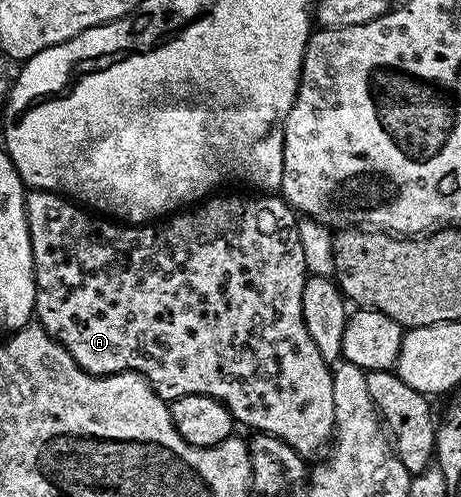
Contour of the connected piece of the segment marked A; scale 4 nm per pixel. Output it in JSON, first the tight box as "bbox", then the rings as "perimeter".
{"bbox":[25,190,335,457],"perimeter":[[[30,190],[25,196],[25,216],[27,217],[27,229],[29,230],[31,253],[33,254],[33,276],[35,277],[35,285],[37,286],[35,305],[33,306],[36,322],[40,323],[41,328],[43,328],[52,339],[59,341],[59,345],[63,345],[63,349],[67,349],[67,353],[71,353],[71,357],[75,357],[77,364],[87,373],[91,373],[92,375],[117,375],[120,371],[135,371],[152,385],[153,392],[158,397],[166,401],[172,401],[179,397],[187,397],[188,395],[215,397],[233,414],[234,420],[236,420],[240,426],[242,423],[245,427],[254,427],[252,429],[254,432],[279,437],[283,441],[287,441],[287,445],[294,447],[302,457],[317,455],[321,450],[324,452],[326,448],[330,446],[331,440],[335,435],[335,393],[333,392],[333,372],[331,370],[331,364],[325,360],[323,353],[319,353],[319,349],[315,349],[315,341],[311,341],[311,333],[307,333],[307,325],[303,325],[303,285],[307,278],[307,272],[304,263],[303,246],[299,239],[299,229],[297,228],[297,222],[299,220],[298,212],[294,211],[293,208],[285,202],[284,198],[277,193],[253,194],[254,196],[221,194],[222,193],[214,194],[212,197],[198,202],[192,209],[185,209],[180,213],[170,214],[164,221],[154,221],[148,225],[122,225],[120,222],[110,221],[108,218],[98,217],[96,214],[90,213],[84,206],[70,201],[64,195],[58,195],[56,191]]]}

